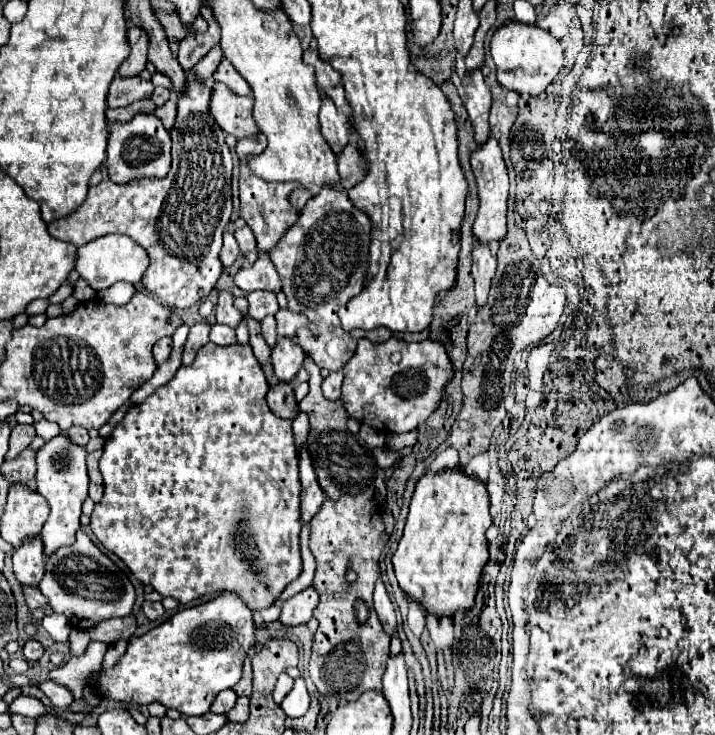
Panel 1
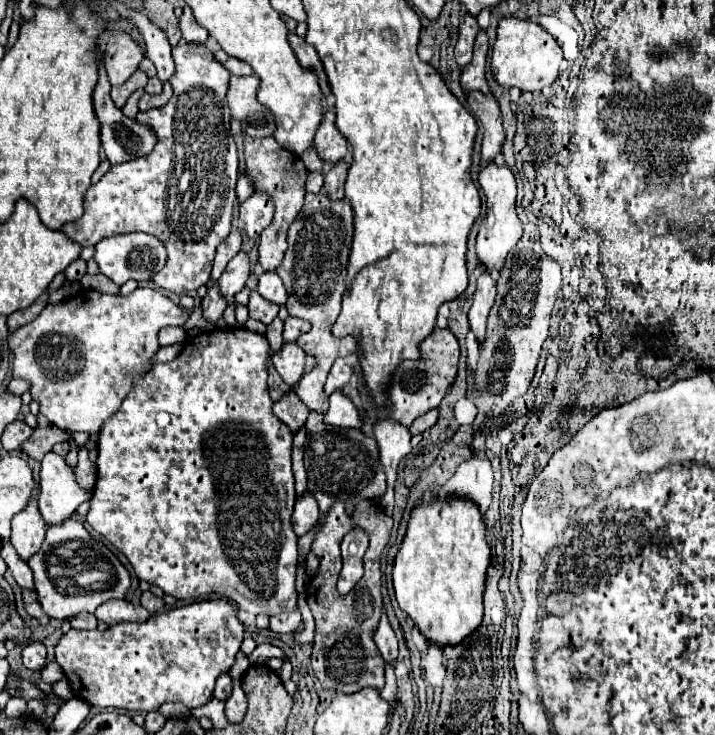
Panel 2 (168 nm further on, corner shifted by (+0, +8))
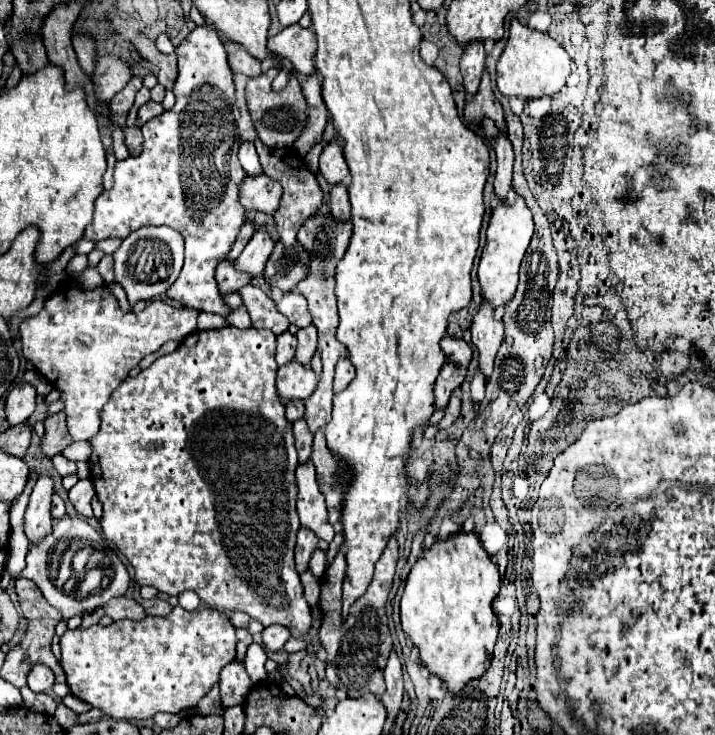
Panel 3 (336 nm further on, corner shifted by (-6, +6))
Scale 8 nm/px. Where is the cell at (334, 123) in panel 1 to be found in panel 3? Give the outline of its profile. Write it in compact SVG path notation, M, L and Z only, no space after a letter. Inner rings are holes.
M337 141L329 143L319 159L319 173L323 175L323 179L329 185L337 185L343 183L349 177L349 169L347 169L347 161L343 161L343 149L339 149Z

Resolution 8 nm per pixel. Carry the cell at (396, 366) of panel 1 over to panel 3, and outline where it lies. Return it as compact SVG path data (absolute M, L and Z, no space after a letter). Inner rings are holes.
M445 335L441 339L441 349L445 353L445 363L441 367L441 373L437 377L437 409L447 407L451 393L461 387L467 375L469 361L473 357L471 347L463 339L455 339Z

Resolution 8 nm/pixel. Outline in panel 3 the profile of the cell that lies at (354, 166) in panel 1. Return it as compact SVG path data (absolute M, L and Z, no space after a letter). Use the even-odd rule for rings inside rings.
M335 185L331 189L331 199L329 199L329 209L333 213L333 217L337 221L349 221L349 213L351 213L351 207L349 207L349 193L347 193L347 187L345 185Z

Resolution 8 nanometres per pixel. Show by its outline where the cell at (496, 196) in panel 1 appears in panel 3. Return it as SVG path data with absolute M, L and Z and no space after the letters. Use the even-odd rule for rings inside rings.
M521 197L515 199L513 205L499 203L499 207L493 211L493 217L487 227L487 241L481 253L479 261L479 283L481 283L481 295L487 303L491 303L495 309L507 305L517 289L519 281L519 263L525 255L525 249L529 247L529 241L533 237L533 217L527 209L525 201Z

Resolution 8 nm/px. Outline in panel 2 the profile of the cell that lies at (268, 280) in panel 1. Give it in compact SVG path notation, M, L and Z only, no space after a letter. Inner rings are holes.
M265 271L257 277L257 291L273 303L283 305L287 301L287 291L281 283L281 277L275 271Z

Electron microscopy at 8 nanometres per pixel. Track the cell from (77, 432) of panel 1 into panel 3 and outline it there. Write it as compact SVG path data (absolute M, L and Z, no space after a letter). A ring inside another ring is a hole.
M62 453L55 455L52 461L54 467L62 477L77 473L76 463L66 459Z

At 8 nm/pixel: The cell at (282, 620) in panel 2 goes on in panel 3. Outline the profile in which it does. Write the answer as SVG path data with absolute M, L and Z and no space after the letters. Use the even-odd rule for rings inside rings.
M281 625L265 627L265 629L263 629L263 647L265 647L267 651L279 651L279 649L287 643L289 637L291 637L291 635L289 635L287 629L283 629Z

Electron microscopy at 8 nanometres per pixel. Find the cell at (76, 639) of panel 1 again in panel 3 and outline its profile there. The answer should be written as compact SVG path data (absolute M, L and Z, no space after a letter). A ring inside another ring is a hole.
M179 605L167 615L167 617L145 617L141 621L115 621L111 623L109 627L103 627L103 625L91 625L87 629L69 629L63 637L61 637L61 667L67 675L67 685L71 689L71 693L105 711L109 717L113 719L149 719L153 717L155 713L159 711L165 711L165 713L181 713L183 709L193 709L197 707L197 703L201 701L201 697L211 689L211 685L215 685L219 681L219 673L221 669L235 659L235 643L237 643L237 637L235 637L235 627L229 623L229 619L223 615L223 613L217 613L215 609L203 609L203 611L185 611L181 609Z

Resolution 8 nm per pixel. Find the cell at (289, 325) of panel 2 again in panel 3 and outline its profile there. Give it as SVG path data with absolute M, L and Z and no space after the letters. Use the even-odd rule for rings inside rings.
M315 325L301 329L297 333L297 339L299 339L299 345L297 345L297 357L295 359L303 367L311 367L311 359L313 359L313 353L317 349L317 329L315 329Z

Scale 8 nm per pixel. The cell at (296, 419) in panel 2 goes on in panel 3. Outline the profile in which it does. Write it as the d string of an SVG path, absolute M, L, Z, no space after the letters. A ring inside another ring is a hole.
M295 421L293 425L293 435L295 435L295 447L299 453L299 463L309 463L311 459L311 443L313 443L313 435L307 429L305 421Z

